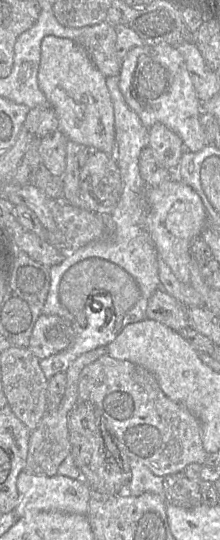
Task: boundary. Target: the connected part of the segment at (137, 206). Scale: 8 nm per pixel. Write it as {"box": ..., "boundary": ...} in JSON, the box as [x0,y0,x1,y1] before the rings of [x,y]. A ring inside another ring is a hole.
{"box":[40,75,161,379],"boundary":[[[118,75],[118,76],[109,76],[109,77],[107,77],[107,78],[106,78],[106,85],[107,85],[107,87],[108,87],[108,90],[109,90],[109,93],[110,93],[110,97],[111,97],[111,100],[112,100],[112,102],[113,102],[113,109],[114,109],[114,115],[115,115],[115,161],[116,161],[116,162],[117,162],[117,165],[118,165],[118,169],[119,169],[119,172],[120,172],[120,175],[121,175],[121,193],[120,193],[120,196],[119,196],[119,199],[118,199],[118,202],[117,202],[117,205],[116,205],[116,206],[115,206],[115,209],[114,209],[114,210],[113,210],[113,211],[112,211],[112,213],[111,213],[111,214],[110,214],[110,216],[111,216],[111,219],[112,219],[112,221],[113,221],[113,223],[114,223],[114,232],[113,232],[113,233],[112,233],[112,234],[111,234],[111,235],[110,235],[110,236],[109,236],[109,237],[108,237],[108,238],[105,238],[105,239],[103,239],[103,240],[99,240],[99,241],[93,241],[93,242],[91,242],[91,243],[89,243],[89,244],[87,244],[87,245],[85,245],[85,246],[83,246],[83,247],[81,247],[81,248],[79,248],[79,249],[77,249],[77,250],[74,250],[74,251],[73,251],[73,252],[65,252],[65,258],[64,258],[64,260],[63,260],[63,261],[62,261],[62,262],[61,262],[61,263],[59,263],[59,264],[57,264],[57,265],[53,265],[53,266],[51,266],[51,267],[50,267],[50,268],[49,268],[49,271],[50,271],[50,287],[49,287],[49,291],[48,291],[48,295],[47,295],[47,298],[46,298],[46,301],[45,301],[45,303],[44,303],[44,307],[43,307],[43,309],[42,309],[42,313],[43,313],[43,314],[45,314],[45,315],[57,315],[57,316],[60,316],[60,317],[62,317],[62,318],[64,318],[64,319],[66,319],[66,320],[68,320],[68,321],[69,321],[69,322],[70,322],[70,323],[71,323],[71,326],[72,326],[72,328],[73,328],[73,331],[74,331],[74,338],[73,338],[73,341],[72,341],[72,343],[71,343],[71,344],[70,344],[70,345],[69,345],[69,347],[68,347],[68,348],[66,348],[66,349],[65,349],[65,350],[63,350],[63,351],[62,351],[62,352],[60,352],[60,353],[57,353],[57,354],[55,354],[55,355],[52,355],[52,356],[50,356],[50,357],[48,357],[48,358],[44,358],[44,359],[42,359],[42,360],[40,360],[40,368],[41,368],[41,369],[42,369],[42,371],[43,371],[43,373],[44,373],[44,375],[45,375],[45,376],[46,376],[46,378],[47,378],[47,379],[50,379],[50,378],[51,378],[51,377],[52,377],[52,376],[53,376],[53,375],[54,375],[54,374],[56,374],[56,373],[59,373],[59,372],[66,372],[66,371],[67,371],[67,369],[68,369],[68,368],[69,368],[69,366],[70,366],[70,365],[71,365],[71,363],[72,363],[72,362],[73,362],[73,361],[74,361],[74,360],[75,360],[75,359],[76,359],[76,358],[77,358],[77,357],[78,357],[78,356],[80,356],[80,355],[81,355],[81,354],[84,354],[84,353],[86,353],[86,352],[89,352],[89,351],[91,351],[91,350],[93,350],[93,349],[95,349],[95,348],[98,348],[98,347],[100,347],[100,346],[107,346],[107,345],[108,345],[108,344],[109,344],[109,343],[110,343],[110,342],[112,342],[112,341],[113,341],[113,340],[114,340],[114,339],[115,339],[115,338],[116,338],[116,337],[117,337],[117,335],[118,335],[118,334],[119,334],[119,333],[120,333],[120,331],[121,331],[121,330],[122,330],[122,328],[123,328],[123,326],[126,326],[126,325],[128,325],[128,324],[131,324],[131,323],[136,323],[136,322],[139,322],[139,321],[142,321],[142,320],[143,320],[143,319],[146,319],[146,318],[147,318],[147,317],[146,317],[146,310],[147,310],[147,304],[148,304],[148,300],[149,300],[149,298],[150,298],[150,297],[151,297],[151,296],[152,296],[152,294],[153,294],[153,293],[154,293],[154,292],[155,292],[155,291],[156,291],[156,290],[158,290],[158,289],[159,289],[159,288],[161,288],[161,287],[160,287],[160,279],[159,279],[159,257],[158,257],[158,253],[157,253],[157,250],[156,250],[156,247],[155,247],[155,244],[154,244],[154,242],[153,242],[153,241],[152,241],[152,239],[151,239],[151,236],[150,236],[150,233],[149,233],[149,231],[148,231],[148,229],[145,229],[145,181],[144,181],[144,180],[143,180],[143,178],[142,178],[142,177],[141,177],[141,176],[140,176],[140,175],[141,175],[141,174],[140,174],[140,169],[139,169],[139,156],[140,156],[140,153],[141,153],[141,150],[142,150],[142,149],[143,149],[143,148],[144,148],[144,147],[146,147],[146,146],[148,146],[148,135],[147,135],[147,127],[145,127],[145,126],[144,126],[144,125],[143,125],[143,124],[142,124],[142,122],[141,122],[141,120],[140,120],[140,118],[139,118],[139,116],[138,116],[138,115],[137,115],[137,114],[136,114],[136,113],[135,113],[135,112],[134,112],[134,111],[133,111],[133,110],[132,110],[132,109],[131,109],[131,108],[130,108],[130,107],[129,107],[129,106],[128,106],[128,105],[127,105],[127,103],[126,103],[126,101],[125,101],[125,99],[124,99],[124,97],[123,97],[123,95],[122,95],[122,93],[121,93],[121,91],[120,91],[120,88],[119,88],[119,75]],[[104,293],[108,293],[108,294],[109,294],[109,295],[110,295],[110,297],[111,297],[111,299],[112,299],[112,306],[111,306],[111,311],[109,311],[109,310],[107,310],[107,309],[106,309],[106,308],[105,308],[105,307],[104,307],[104,305],[103,305],[103,303],[102,303],[102,302],[101,302],[101,301],[99,301],[99,300],[95,300],[95,299],[94,299],[94,297],[95,297],[95,296],[96,296],[96,295],[99,295],[99,294],[104,294]],[[94,301],[98,301],[98,302],[100,302],[100,303],[101,303],[101,304],[102,304],[102,308],[100,308],[100,310],[99,310],[99,311],[95,311],[95,310],[94,310],[94,309],[93,309],[93,305],[92,305],[92,304],[93,304],[93,302],[94,302]]]}

